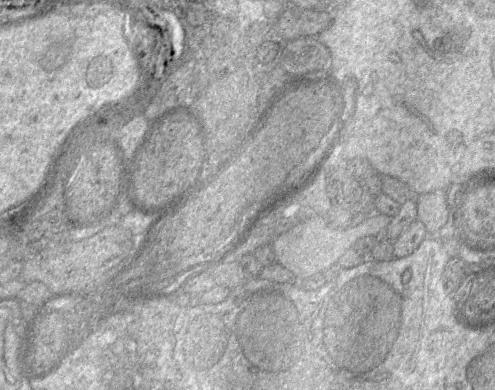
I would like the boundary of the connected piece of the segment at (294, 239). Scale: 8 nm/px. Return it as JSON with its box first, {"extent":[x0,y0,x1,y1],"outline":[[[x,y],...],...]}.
{"extent":[270,213,391,280],"outline":[[[374,213],[357,226],[334,229],[327,224],[324,217],[317,216],[299,222],[275,238],[270,245],[275,254],[275,262],[291,271],[298,280],[303,280],[312,275],[323,273],[337,264],[340,257],[352,248],[359,238],[365,236],[385,238],[390,221],[391,217]]]}

